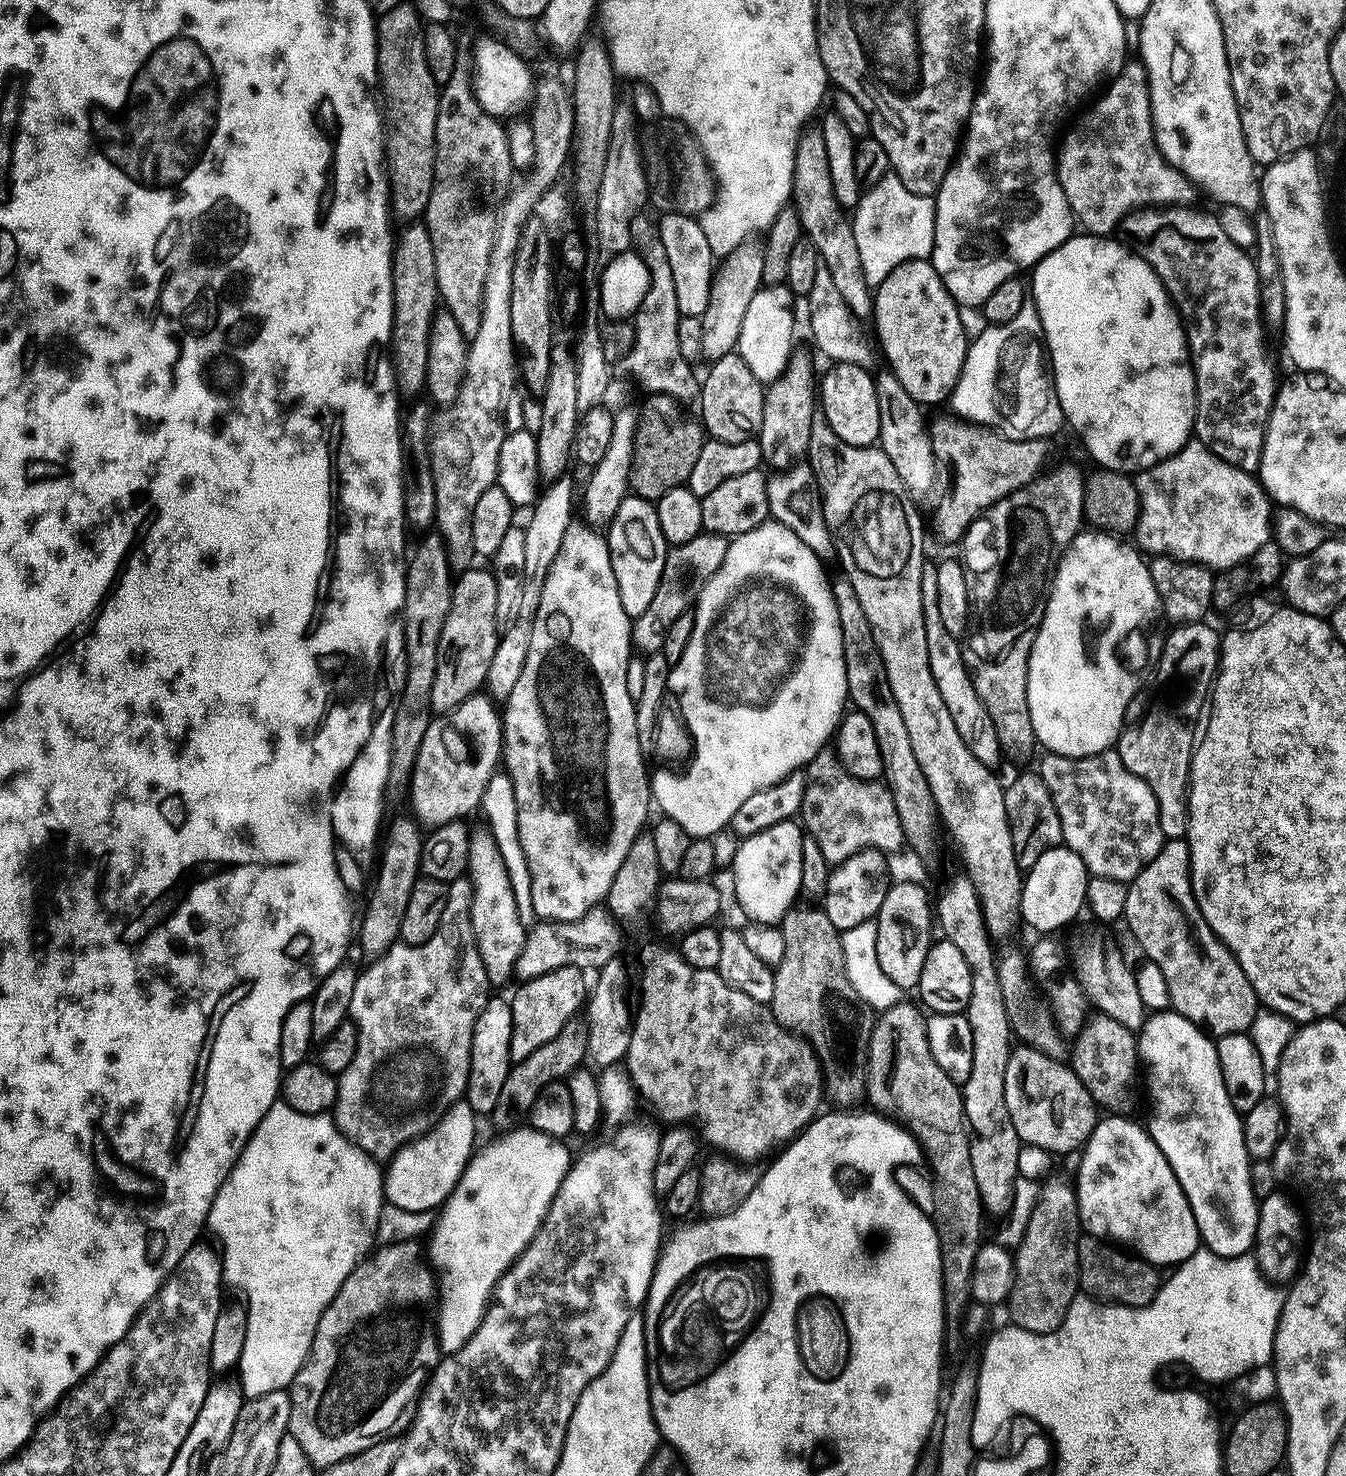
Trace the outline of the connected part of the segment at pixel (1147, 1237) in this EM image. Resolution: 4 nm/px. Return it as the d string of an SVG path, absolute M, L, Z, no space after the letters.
M1124 1114L1105 1116L1088 1137L1080 1169L1074 1175L1081 1225L1093 1236L1121 1240L1116 1242L1151 1264L1181 1264L1202 1241L1170 1162L1141 1125L1139 1128Z

